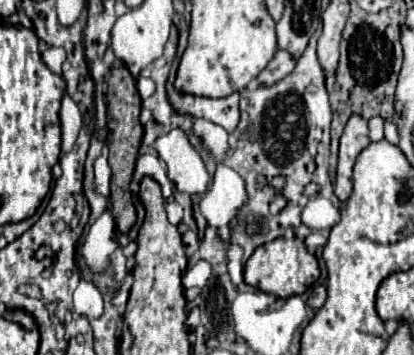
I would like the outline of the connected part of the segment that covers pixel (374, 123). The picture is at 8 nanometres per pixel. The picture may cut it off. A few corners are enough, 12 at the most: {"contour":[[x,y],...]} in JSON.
{"contour":[[370,119],[370,141],[384,139],[384,121]]}

